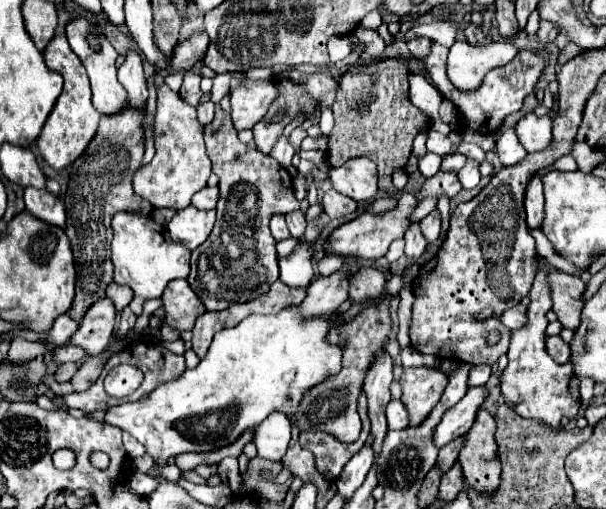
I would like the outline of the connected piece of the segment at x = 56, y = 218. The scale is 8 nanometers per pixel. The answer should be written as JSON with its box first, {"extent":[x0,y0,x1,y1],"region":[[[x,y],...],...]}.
{"extent":[25,187,65,227],"region":[[[25,187],[25,209],[45,223],[65,227],[65,207],[59,197],[47,189]]]}

